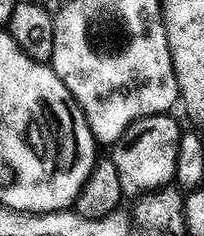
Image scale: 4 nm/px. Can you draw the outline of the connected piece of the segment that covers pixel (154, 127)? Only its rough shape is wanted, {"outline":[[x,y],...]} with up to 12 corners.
{"outline":[[136,121],[111,149],[126,198],[177,180],[183,126]]}

